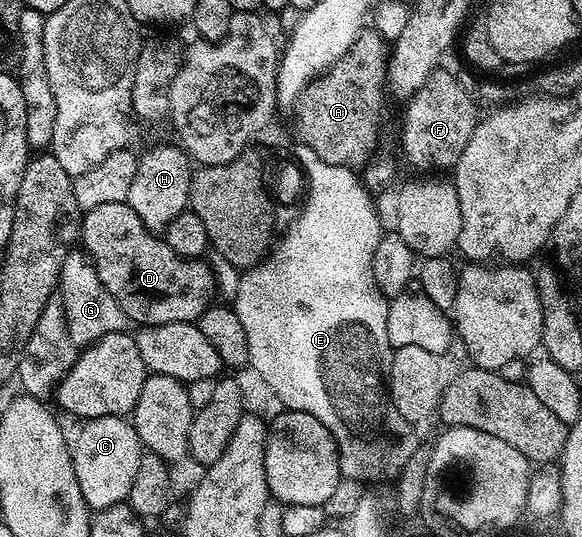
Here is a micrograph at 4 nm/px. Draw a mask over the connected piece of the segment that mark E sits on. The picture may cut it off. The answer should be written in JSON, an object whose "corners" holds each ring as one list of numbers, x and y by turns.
{"corners":[[313,151,305,156,305,167,307,177,317,182,314,188,309,189,313,196,321,201,318,204,317,212,310,213,305,219,294,218,290,222,290,227,286,229,285,236,282,239,280,236,276,240,275,246,266,254,265,258,242,274,245,276,237,283,237,300,232,300,231,306,239,317,239,325,243,325,243,333,247,333,251,367,257,370,258,377,277,394,277,399,282,403,280,405,282,408,311,413,311,417,318,419,329,430,337,441,337,456,341,462,342,476,346,479,360,481,368,481,367,479,389,481,400,474,404,466,407,465,408,459,419,451,419,445,417,445,416,437,413,436,414,424,401,419,390,399,382,368,381,371,377,368,377,354,380,353,381,346,384,348,389,342,387,337,389,299,377,287,372,271,372,257,375,256,376,247,379,245,383,234,381,219,377,216,377,211,373,208,372,201,369,200,371,198,370,192,362,186,358,176,350,168,337,167,334,163,324,163]]}

